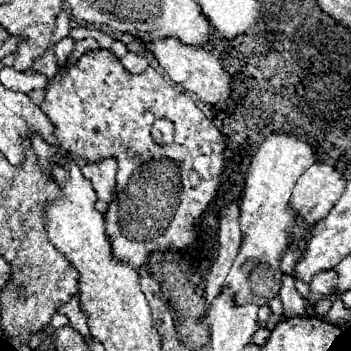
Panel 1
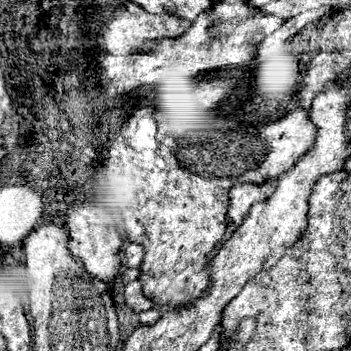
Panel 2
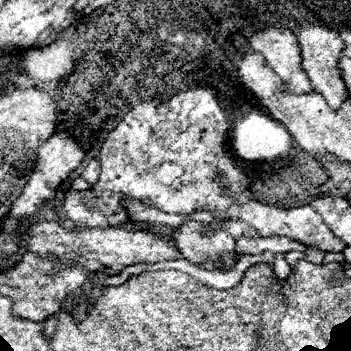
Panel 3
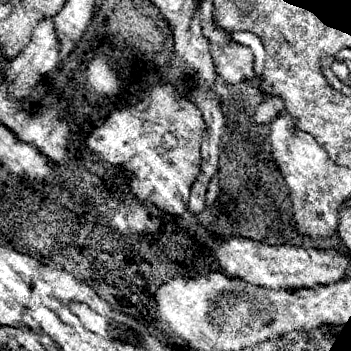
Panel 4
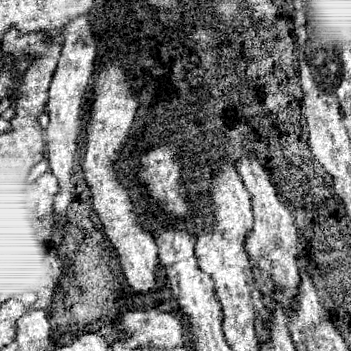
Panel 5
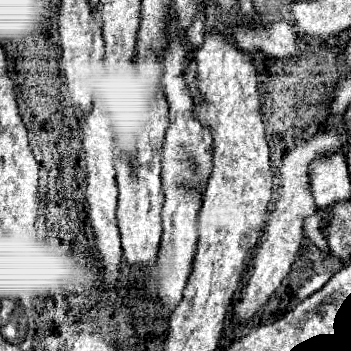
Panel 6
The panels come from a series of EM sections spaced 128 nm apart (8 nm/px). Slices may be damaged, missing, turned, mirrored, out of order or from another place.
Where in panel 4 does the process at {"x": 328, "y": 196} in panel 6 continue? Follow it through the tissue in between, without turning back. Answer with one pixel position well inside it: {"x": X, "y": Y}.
{"x": 235, "y": 63}

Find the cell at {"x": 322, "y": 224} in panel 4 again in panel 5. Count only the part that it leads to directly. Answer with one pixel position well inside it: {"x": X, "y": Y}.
{"x": 70, "y": 82}

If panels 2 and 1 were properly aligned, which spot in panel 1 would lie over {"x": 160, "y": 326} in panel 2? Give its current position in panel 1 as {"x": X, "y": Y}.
{"x": 50, "y": 60}

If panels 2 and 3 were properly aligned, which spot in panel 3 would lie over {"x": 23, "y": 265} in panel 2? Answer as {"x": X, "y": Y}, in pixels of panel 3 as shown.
{"x": 7, "y": 90}

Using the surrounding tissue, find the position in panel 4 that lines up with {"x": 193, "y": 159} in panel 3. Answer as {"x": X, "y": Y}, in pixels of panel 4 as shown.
{"x": 151, "y": 129}

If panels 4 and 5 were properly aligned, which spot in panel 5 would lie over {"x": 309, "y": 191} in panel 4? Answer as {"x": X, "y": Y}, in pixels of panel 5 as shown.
{"x": 95, "y": 39}

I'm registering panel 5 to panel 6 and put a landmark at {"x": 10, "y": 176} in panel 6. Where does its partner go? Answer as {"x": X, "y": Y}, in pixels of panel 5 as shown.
{"x": 337, "y": 137}

